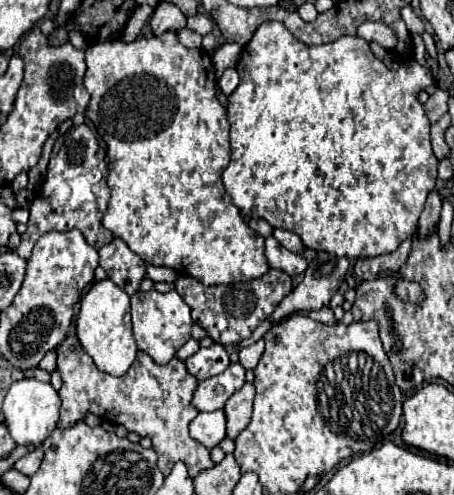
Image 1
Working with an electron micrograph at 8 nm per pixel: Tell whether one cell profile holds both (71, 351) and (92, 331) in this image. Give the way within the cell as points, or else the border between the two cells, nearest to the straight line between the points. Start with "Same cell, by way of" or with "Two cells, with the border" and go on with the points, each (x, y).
Two cells, with the border (74, 330), (79, 343), (81, 343), (81, 347), (91, 356), (97, 369), (114, 376), (123, 376), (127, 373), (129, 367), (136, 361), (138, 350)

